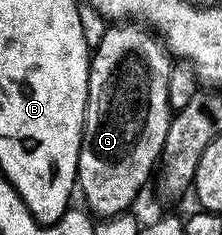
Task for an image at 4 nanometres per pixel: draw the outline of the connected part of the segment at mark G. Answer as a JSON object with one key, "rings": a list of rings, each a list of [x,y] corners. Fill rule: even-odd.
{"rings":[[[133,20],[110,26],[113,27],[102,36],[98,46],[96,43],[91,54],[87,108],[83,116],[83,136],[77,165],[76,189],[85,197],[84,205],[98,219],[126,213],[132,207],[129,205],[140,196],[141,189],[148,182],[150,185],[161,149],[167,140],[171,117],[167,84],[175,65],[164,41],[152,29]]]}

